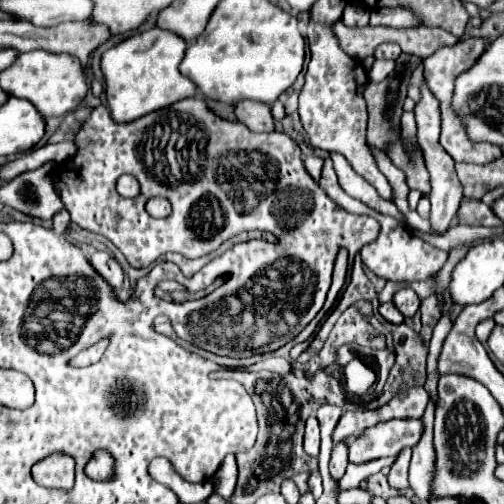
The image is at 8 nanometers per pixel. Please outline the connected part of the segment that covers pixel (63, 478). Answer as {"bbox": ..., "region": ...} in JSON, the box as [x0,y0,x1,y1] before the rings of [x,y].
{"bbox":[32,453,74,487],"region":[[[54,453],[32,467],[34,481],[42,487],[74,485],[74,459],[70,455]]]}

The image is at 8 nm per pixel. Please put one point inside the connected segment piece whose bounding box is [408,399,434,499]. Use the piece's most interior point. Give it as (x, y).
(422, 464)

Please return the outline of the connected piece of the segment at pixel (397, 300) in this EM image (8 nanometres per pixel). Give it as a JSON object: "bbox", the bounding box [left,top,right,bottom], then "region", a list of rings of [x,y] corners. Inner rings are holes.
{"bbox":[394,287,420,317],"region":[[[402,287],[394,293],[394,305],[400,309],[400,313],[404,317],[412,317],[416,313],[416,309],[420,307],[420,299],[410,287]]]}

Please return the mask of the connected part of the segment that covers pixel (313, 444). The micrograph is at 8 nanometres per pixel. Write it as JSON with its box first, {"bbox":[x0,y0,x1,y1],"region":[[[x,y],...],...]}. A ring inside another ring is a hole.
{"bbox":[304,415,320,457],"region":[[[312,415],[306,421],[306,435],[304,435],[304,451],[312,457],[318,455],[320,449],[320,423],[318,419]]]}

